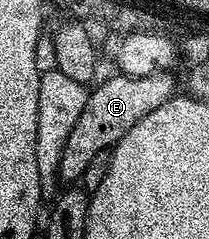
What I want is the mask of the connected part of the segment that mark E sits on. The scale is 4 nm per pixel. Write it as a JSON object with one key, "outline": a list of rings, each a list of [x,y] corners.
{"outline":[[[171,73],[151,74],[150,76],[142,76],[141,78],[129,78],[127,76],[115,76],[116,78],[108,78],[96,91],[88,94],[85,108],[82,110],[82,116],[78,118],[77,124],[70,131],[70,140],[66,140],[66,148],[62,148],[62,160],[60,161],[59,177],[65,178],[68,184],[75,183],[75,178],[80,178],[92,166],[92,161],[99,156],[100,153],[111,151],[118,140],[122,140],[122,136],[126,136],[126,132],[130,132],[130,128],[134,128],[134,124],[138,124],[138,120],[142,120],[142,116],[150,116],[150,112],[154,112],[154,108],[158,108],[162,104],[166,104],[166,100],[170,100],[177,93],[176,82],[172,79]]]}

